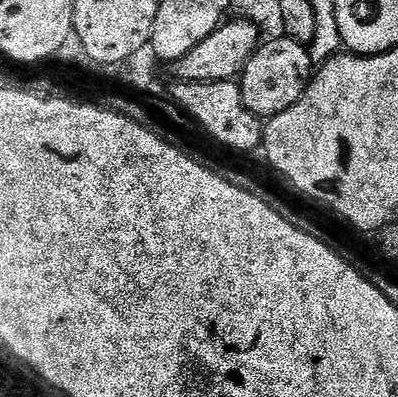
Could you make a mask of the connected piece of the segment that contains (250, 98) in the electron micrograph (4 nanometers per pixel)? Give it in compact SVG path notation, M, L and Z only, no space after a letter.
M289 36L274 41L262 40L239 78L245 106L262 119L279 115L287 111L287 107L299 103L303 91L313 79L314 72L315 66L305 43Z

